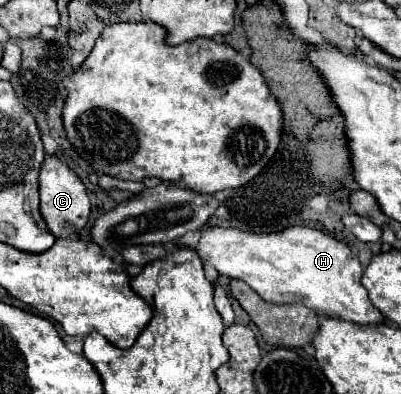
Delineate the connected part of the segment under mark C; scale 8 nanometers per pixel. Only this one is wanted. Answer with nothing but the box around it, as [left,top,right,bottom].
[39,154,91,238]

